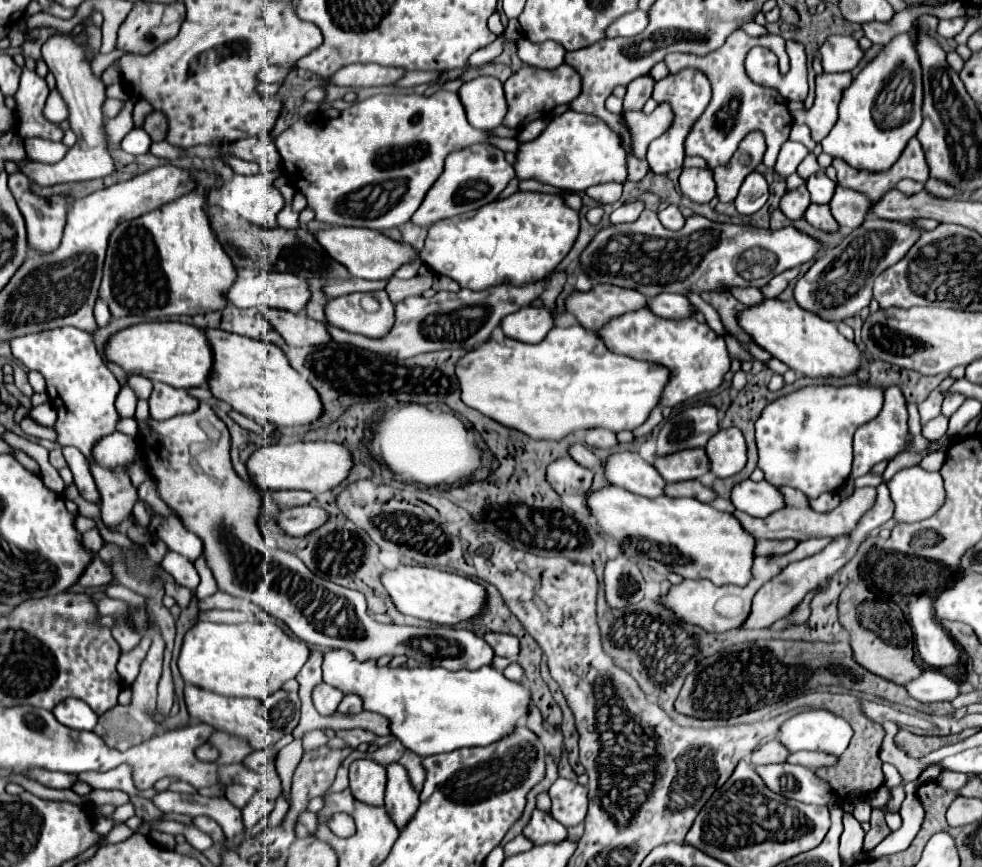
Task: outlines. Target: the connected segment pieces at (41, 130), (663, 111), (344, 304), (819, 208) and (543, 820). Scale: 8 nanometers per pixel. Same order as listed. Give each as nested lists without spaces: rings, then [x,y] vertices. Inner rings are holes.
[[[24,68],[20,88],[14,98],[18,102],[18,132],[22,138],[40,136],[54,142],[62,140],[62,130],[42,116],[42,108],[48,98],[48,86],[36,72]]]
[[[660,104],[652,114],[644,114],[642,110],[636,110],[636,112],[626,112],[624,118],[634,140],[634,154],[642,158],[646,156],[648,144],[654,138],[658,138],[662,132],[666,132],[666,128],[670,128],[674,114],[670,106]]]
[[[386,290],[380,292],[354,292],[348,296],[332,298],[326,304],[326,318],[352,334],[380,338],[394,326],[394,304]]]
[[[810,204],[810,206],[806,208],[806,212],[804,212],[804,218],[806,218],[812,226],[822,228],[822,230],[826,230],[826,232],[834,232],[834,230],[840,228],[838,222],[832,218],[828,204]]]
[[[536,808],[534,814],[532,814],[530,824],[524,828],[524,836],[534,846],[548,844],[548,842],[558,844],[560,840],[566,840],[566,828],[560,822],[556,822],[550,814]]]

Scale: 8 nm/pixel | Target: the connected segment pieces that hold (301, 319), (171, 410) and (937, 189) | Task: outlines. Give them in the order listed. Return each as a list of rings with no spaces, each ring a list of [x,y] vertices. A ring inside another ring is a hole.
[[[260,308],[266,316],[268,324],[282,334],[286,344],[290,346],[318,346],[330,342],[330,334],[326,330],[326,324],[316,322],[304,314],[294,314],[286,310],[272,310],[272,308]]]
[[[154,382],[150,396],[150,416],[154,420],[168,420],[176,414],[188,414],[198,408],[198,400],[192,398],[186,390],[176,390],[162,382]]]
[[[928,178],[926,190],[938,198],[954,198],[958,194],[954,192],[954,188],[950,188],[950,184],[942,184],[942,180],[934,180],[934,178]]]

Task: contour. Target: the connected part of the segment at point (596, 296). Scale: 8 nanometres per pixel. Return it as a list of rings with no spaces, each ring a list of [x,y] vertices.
[[[596,284],[588,292],[574,290],[566,298],[566,312],[574,314],[578,324],[590,332],[600,330],[614,316],[644,306],[646,306],[646,296],[612,284]]]

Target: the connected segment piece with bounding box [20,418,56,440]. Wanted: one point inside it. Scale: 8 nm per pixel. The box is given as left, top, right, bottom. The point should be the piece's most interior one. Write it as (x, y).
(30, 427)

